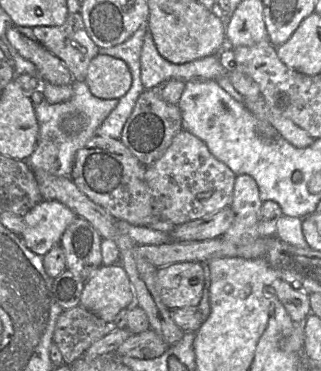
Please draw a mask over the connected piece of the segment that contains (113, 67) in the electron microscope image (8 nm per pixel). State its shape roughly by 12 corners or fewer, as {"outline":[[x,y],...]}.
{"outline":[[98,54],[85,82],[98,98],[120,99],[132,75],[122,59]]}

